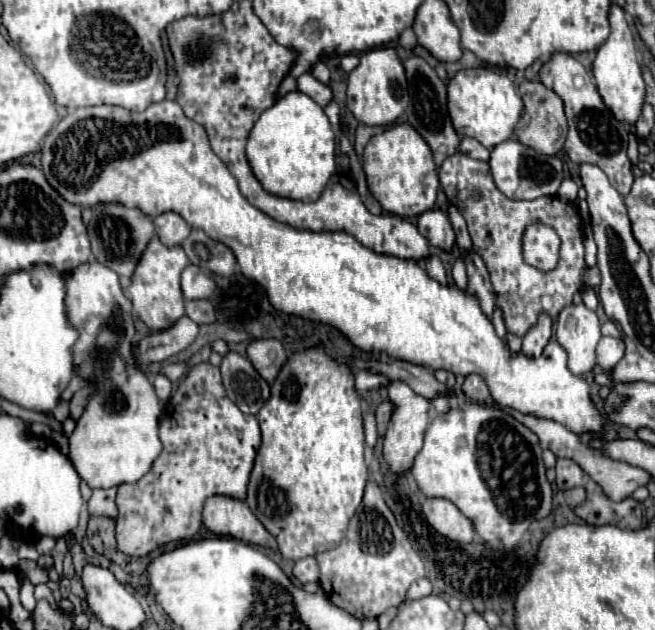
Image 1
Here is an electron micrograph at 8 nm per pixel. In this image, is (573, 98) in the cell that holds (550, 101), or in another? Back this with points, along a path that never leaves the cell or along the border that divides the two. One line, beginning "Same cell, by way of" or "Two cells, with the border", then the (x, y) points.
Two cells, with the border (538, 79), (543, 82), (545, 87), (553, 89), (563, 99), (565, 115), (568, 121), (568, 135), (563, 153)

